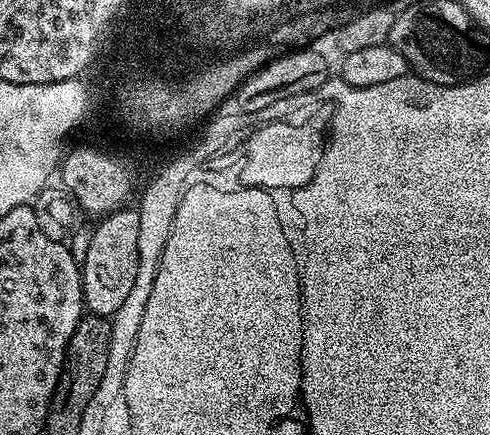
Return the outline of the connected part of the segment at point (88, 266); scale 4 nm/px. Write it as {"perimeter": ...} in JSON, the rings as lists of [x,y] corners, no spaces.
{"perimeter":[[[124,206],[118,212],[111,212],[98,221],[95,233],[87,244],[87,253],[81,256],[81,275],[83,277],[83,303],[88,313],[96,316],[111,317],[133,286],[133,278],[137,278],[137,237],[141,230],[139,213],[134,207]]]}

